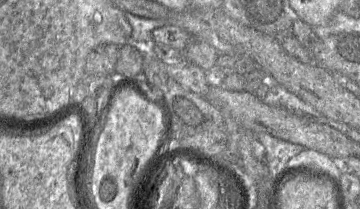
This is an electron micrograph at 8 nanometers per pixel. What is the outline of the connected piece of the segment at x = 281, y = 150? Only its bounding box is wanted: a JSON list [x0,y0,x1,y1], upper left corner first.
[256,133,302,177]

